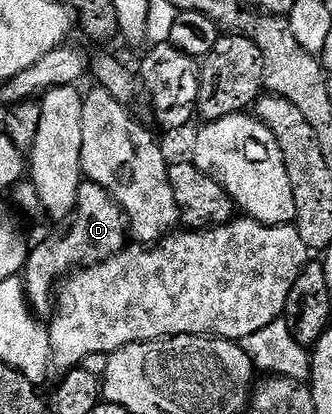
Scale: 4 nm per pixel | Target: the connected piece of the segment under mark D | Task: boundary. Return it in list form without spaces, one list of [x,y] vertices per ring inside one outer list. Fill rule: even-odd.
[[[81,181],[76,211],[70,218],[68,233],[52,237],[28,254],[28,263],[22,270],[24,290],[28,303],[37,317],[44,319],[54,309],[54,286],[77,267],[97,265],[121,253],[129,244],[130,226],[124,209],[98,183]]]

